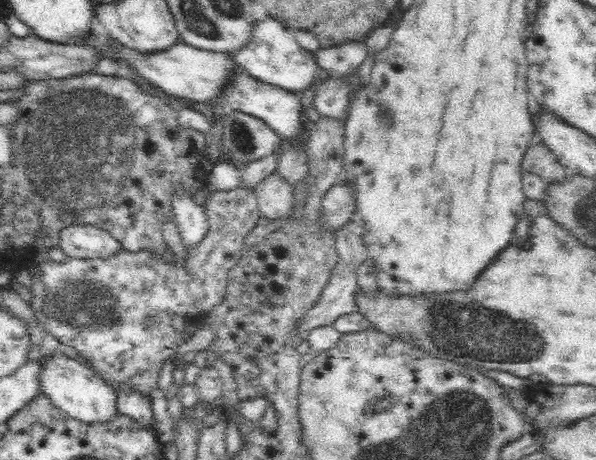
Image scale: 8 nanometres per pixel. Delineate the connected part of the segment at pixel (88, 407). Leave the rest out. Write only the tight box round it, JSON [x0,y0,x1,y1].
[37,349,117,422]

